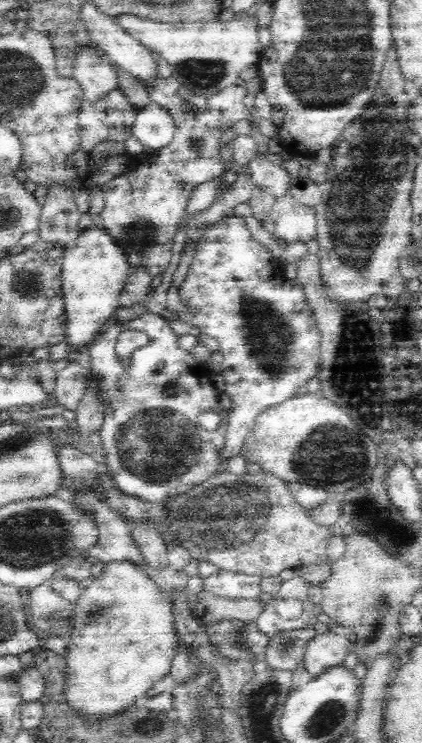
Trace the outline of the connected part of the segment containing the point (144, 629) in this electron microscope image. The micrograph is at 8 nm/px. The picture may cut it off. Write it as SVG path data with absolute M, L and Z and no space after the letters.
M112 560L106 563L102 575L83 588L74 604L74 627L67 639L71 646L64 656L64 694L66 703L80 711L88 721L102 720L120 714L127 706L134 704L140 696L154 686L171 669L179 639L174 627L174 613L171 601L156 582L147 576L142 566L128 560Z

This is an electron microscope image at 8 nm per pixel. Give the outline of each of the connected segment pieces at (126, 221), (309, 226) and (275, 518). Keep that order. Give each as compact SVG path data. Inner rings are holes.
M170 74L159 76L154 86L149 83L142 84L142 82L138 84L146 87L151 102L158 103L170 113L175 127L173 140L170 145L158 151L145 149L145 152L149 155L145 162L138 164L132 171L126 171L126 174L122 174L122 176L114 177L114 180L110 180L108 184L101 187L104 193L104 206L95 225L114 237L118 247L124 249L124 253L128 257L127 261L130 263L128 274L142 265L142 267L146 267L146 271L153 278L158 274L162 274L170 262L173 238L177 225L185 213L190 193L199 184L214 180L222 174L224 165L222 165L219 154L221 148L220 137L228 128L232 128L236 122L240 122L244 118L251 120L251 113L255 108L255 97L250 95L243 86L236 85L229 86L215 95L208 96L208 98L197 96L190 89L178 83ZM188 100L194 103L196 108L192 108L192 110L184 108L183 106Z
M289 190L276 199L270 217L274 222L273 236L277 240L305 243L316 236L315 209L296 202Z
M216 471L208 482L194 486L192 490L168 500L166 504L155 504L129 494L122 493L112 477L102 476L100 493L106 494L106 501L114 513L124 517L130 529L136 529L142 521L158 527L160 537L166 546L183 546L192 559L206 561L218 569L260 578L279 577L284 570L313 566L327 562L327 548L332 539L328 527L310 521L310 514L292 497L287 482L272 473L260 471L257 474L234 475L228 471Z

